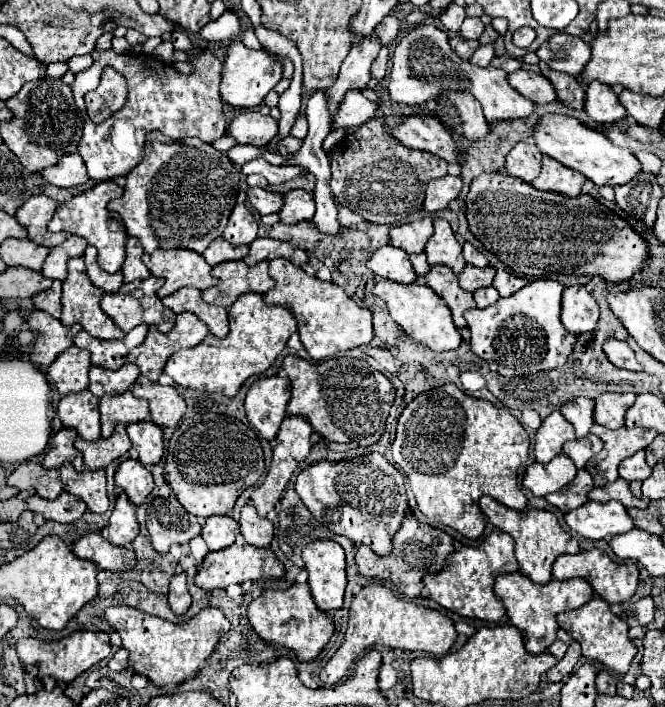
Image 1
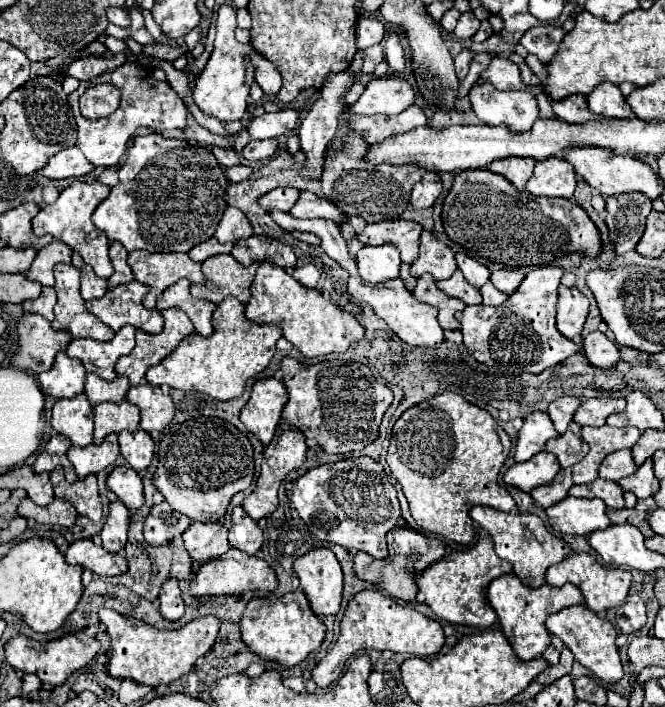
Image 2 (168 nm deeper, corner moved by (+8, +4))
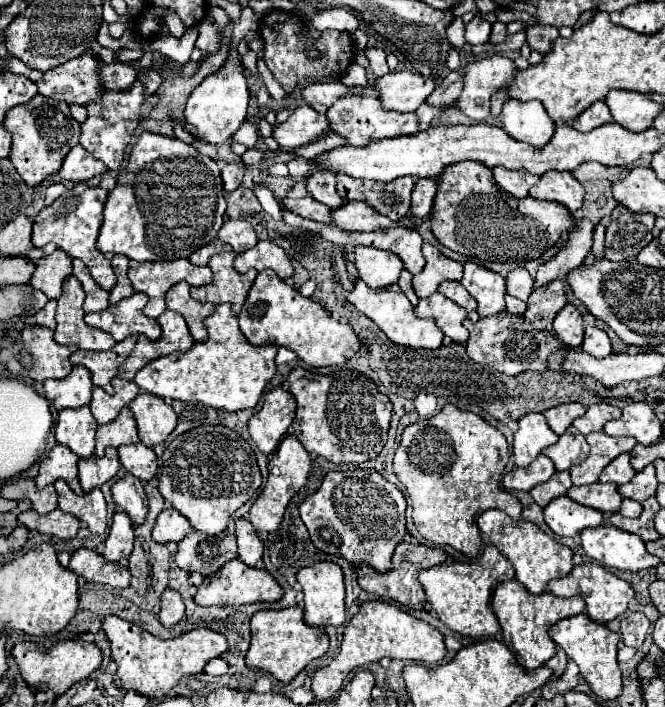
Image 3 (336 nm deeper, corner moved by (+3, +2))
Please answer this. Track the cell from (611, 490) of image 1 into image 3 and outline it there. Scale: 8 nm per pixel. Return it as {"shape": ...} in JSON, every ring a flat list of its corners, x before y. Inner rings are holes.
{"shape":[[592,483,592,485,582,485,582,487,570,487,566,493,572,501,598,509,598,511,610,511,616,513,620,509,622,497,616,491,614,483]]}

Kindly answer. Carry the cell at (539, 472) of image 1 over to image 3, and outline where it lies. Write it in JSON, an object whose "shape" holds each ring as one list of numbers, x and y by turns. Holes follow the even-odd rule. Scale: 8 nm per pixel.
{"shape":[[538,455,528,467,512,469,502,477,502,485,506,491,530,491,532,487,546,483,556,473,554,465,546,455]]}

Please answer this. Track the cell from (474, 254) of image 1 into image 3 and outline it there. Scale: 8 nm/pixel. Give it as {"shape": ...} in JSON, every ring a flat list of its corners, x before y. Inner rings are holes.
{"shape":[[468,261,464,265,464,277,460,283,478,301,480,319,506,311,506,283,502,275]]}

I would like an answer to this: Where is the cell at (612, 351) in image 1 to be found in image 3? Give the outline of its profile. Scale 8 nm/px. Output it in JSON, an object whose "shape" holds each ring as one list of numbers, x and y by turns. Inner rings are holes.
{"shape":[[586,327,582,351,596,357,596,359,608,357,612,353,612,347,610,347,610,339,608,339,606,331,602,331,598,327]]}

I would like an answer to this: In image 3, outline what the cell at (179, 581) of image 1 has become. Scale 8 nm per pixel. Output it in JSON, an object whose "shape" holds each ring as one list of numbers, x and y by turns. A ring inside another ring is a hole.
{"shape":[[166,589,162,593,162,605,160,607,162,609,158,613,158,619,164,627,174,627,184,615,184,601,182,601,180,593,174,589]]}

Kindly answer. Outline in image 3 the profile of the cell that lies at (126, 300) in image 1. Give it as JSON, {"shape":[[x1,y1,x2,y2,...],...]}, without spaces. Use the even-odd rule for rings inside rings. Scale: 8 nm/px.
{"shape":[[134,293,132,297,122,299,116,305,110,305,102,313,88,313,84,321,88,327,110,333,116,341,122,341,128,335,146,335,150,341,156,341,162,329,158,327,156,319,150,319,142,313,146,303,146,295]]}

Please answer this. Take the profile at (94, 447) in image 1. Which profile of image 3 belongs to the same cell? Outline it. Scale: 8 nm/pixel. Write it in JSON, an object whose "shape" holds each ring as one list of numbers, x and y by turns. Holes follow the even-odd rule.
{"shape":[[108,447,104,457,90,457,90,459,80,459,78,463,78,477,84,493,90,493,94,487,102,487,108,483,120,469,118,453,116,449]]}

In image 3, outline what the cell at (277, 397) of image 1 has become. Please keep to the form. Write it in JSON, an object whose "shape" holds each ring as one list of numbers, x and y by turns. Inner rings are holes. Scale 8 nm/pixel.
{"shape":[[274,387,264,395,262,409,248,421,250,437,256,447,270,455,296,417,296,399,290,391]]}

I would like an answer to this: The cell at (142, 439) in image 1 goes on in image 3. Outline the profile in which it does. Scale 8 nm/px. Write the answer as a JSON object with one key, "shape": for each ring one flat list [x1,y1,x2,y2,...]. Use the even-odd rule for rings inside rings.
{"shape":[[136,443,136,445,122,445,118,449,118,457,122,467,138,477,140,481,150,481,154,479,156,471,158,471,158,463,156,463,156,455,150,447]]}

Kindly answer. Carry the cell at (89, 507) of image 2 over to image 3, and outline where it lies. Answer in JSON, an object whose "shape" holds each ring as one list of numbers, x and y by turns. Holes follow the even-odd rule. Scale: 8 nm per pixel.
{"shape":[[56,481,54,489,58,493,58,507,64,513,78,517,82,525,94,535,102,535,106,531,106,501,100,489,94,489,86,495,76,495,62,481]]}

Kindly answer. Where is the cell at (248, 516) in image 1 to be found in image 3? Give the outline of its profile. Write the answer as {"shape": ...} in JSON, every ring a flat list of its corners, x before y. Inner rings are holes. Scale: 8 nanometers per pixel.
{"shape":[[236,519,236,541,240,561,244,561,248,567,254,567,262,559,264,545,248,519]]}

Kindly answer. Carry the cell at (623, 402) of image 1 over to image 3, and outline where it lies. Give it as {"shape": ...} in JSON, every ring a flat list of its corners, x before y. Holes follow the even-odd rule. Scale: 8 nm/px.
{"shape":[[600,403,600,405,590,405,586,409,586,413,578,419,574,419,574,427,582,433,582,435,588,435,592,431,602,431,604,425,612,419,618,419,620,417,620,409,614,407,614,405,608,405,608,403]]}

